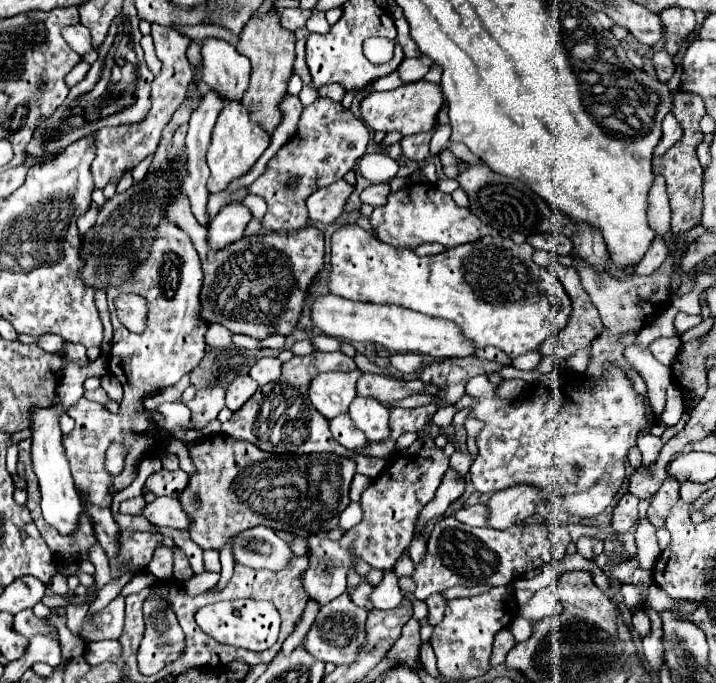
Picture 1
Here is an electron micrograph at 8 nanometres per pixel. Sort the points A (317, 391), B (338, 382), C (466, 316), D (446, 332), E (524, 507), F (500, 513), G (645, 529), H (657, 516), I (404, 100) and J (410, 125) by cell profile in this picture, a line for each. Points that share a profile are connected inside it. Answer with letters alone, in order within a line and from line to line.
A B
C
D
E F
G
H
I J

